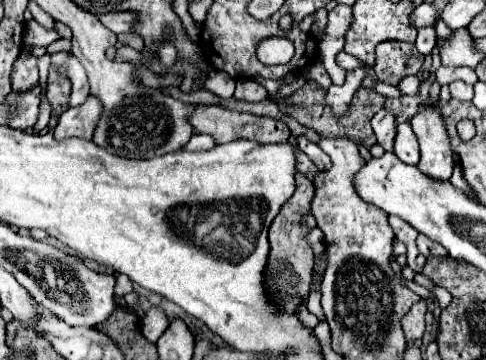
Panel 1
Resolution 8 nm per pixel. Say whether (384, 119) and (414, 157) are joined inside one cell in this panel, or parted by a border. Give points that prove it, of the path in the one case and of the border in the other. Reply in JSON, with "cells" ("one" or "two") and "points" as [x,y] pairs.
{"cells":"two","points":[[394,152],[394,143],[397,135],[397,124]]}

